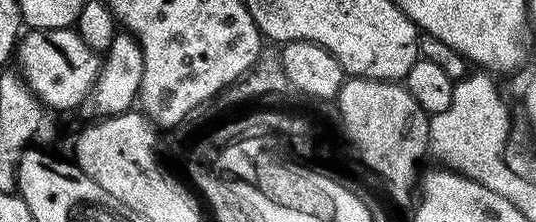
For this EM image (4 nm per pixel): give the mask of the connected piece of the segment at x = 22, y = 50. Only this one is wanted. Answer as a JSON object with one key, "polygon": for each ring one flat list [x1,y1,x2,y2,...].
{"polygon":[[61,27,59,31,40,31,30,29,18,40,16,50,16,67,26,79,26,84,38,95,38,100,45,103,51,112,70,111,73,107,84,104,91,98,94,83,97,81,100,68,99,52,88,49,78,35,77,30]]}

